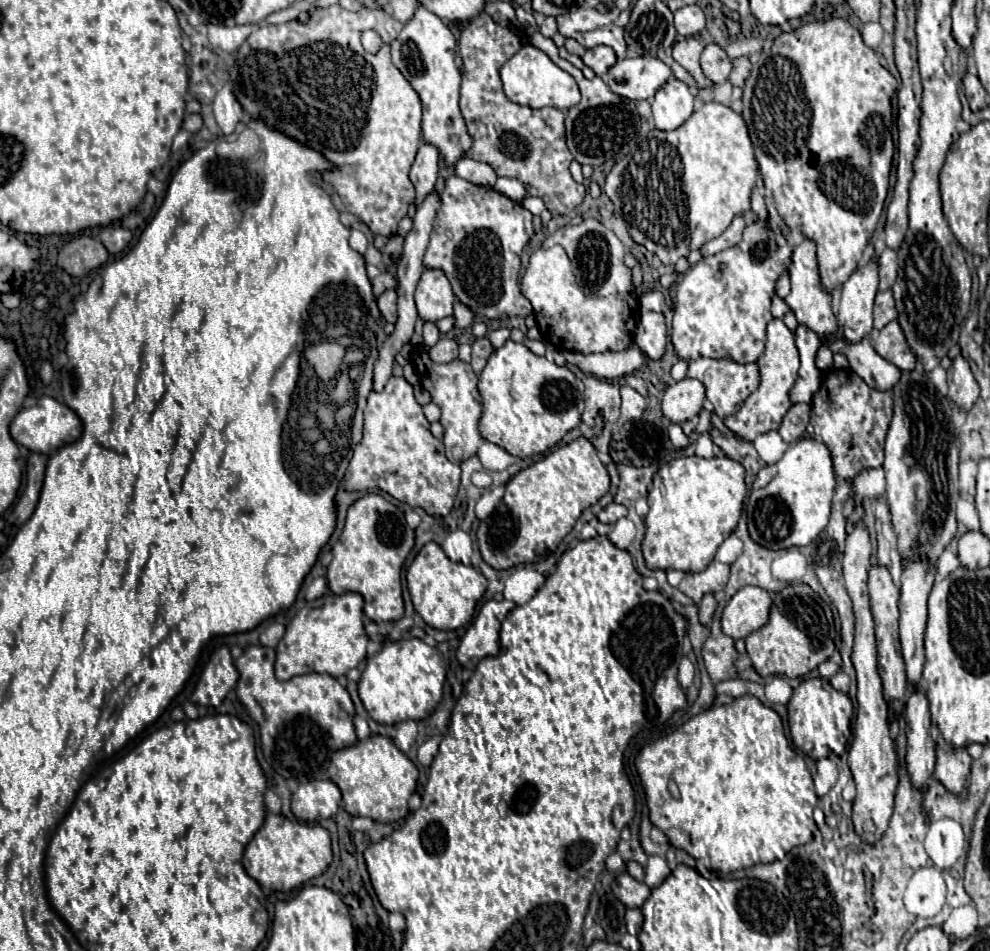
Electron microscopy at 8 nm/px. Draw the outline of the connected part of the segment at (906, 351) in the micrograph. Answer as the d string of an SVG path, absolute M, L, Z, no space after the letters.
M892 321L892 323L884 325L880 331L876 331L874 339L872 339L872 347L876 349L876 353L880 357L884 357L886 361L890 361L892 365L896 365L902 371L906 371L906 369L912 371L916 367L916 355L908 347L898 321Z

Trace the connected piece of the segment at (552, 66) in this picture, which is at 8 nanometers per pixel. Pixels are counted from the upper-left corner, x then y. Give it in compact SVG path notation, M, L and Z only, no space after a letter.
M526 43L520 47L518 53L514 53L502 67L500 67L500 79L504 85L504 93L510 101L518 105L528 105L532 109L542 109L542 107L556 107L556 109L570 109L580 101L580 89L574 77L566 71L562 71L552 59L536 49L534 45Z

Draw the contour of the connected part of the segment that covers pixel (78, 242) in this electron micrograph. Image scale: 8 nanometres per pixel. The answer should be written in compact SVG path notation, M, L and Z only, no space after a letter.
M88 235L76 237L74 241L66 243L64 249L58 253L58 265L72 277L86 277L90 271L94 271L106 261L106 247Z

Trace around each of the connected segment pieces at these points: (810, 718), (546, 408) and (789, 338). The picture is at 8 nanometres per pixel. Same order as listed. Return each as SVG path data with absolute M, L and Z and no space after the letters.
M804 679L788 703L788 727L792 743L812 759L822 759L828 753L842 755L850 741L852 701L848 695L836 691L826 679Z
M508 339L490 355L478 379L478 391L484 405L480 435L514 457L544 453L580 425L576 375L568 367L558 367L554 361L534 355L524 343Z
M772 319L766 327L766 347L760 359L756 361L758 371L760 371L760 385L758 389L744 401L740 411L728 419L724 419L726 427L732 429L740 439L744 441L754 441L756 435L778 429L782 417L790 409L790 399L788 391L792 389L798 373L798 349L794 345L794 333L784 325L782 319Z

